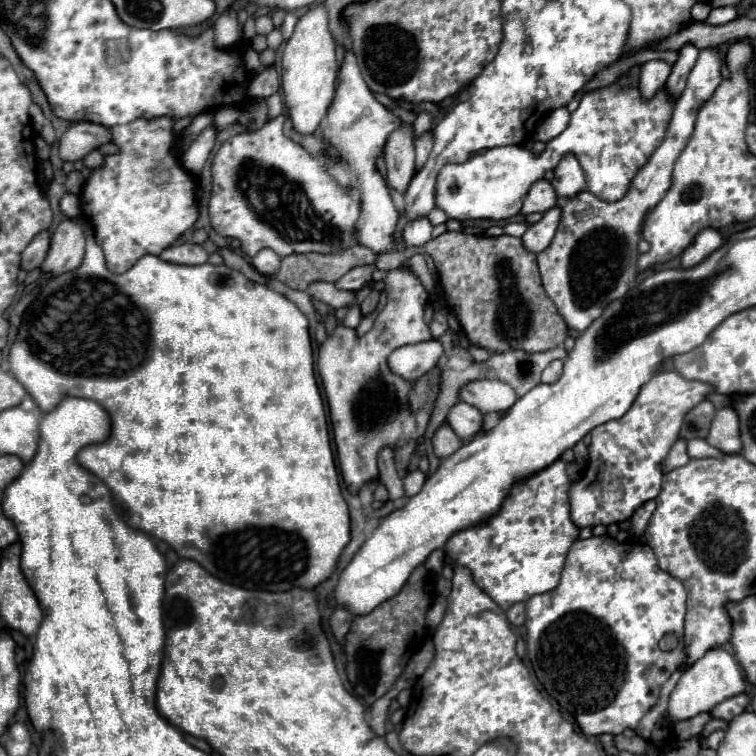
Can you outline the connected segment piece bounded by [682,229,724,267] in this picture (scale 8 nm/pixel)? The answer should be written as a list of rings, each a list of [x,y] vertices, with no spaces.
[[[702,229],[698,233],[698,237],[694,237],[694,241],[682,253],[682,267],[698,265],[702,259],[706,259],[710,253],[714,253],[714,249],[718,249],[722,243],[724,243],[724,239],[722,239],[720,231]]]

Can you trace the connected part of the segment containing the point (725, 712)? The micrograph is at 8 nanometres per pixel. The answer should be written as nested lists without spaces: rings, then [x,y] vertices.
[[[742,693],[742,695],[738,695],[738,697],[732,697],[732,699],[722,701],[722,705],[716,705],[710,713],[712,713],[714,717],[718,717],[718,719],[730,721],[730,719],[736,717],[738,713],[746,711],[746,709],[748,709],[748,703],[750,703],[750,699]]]

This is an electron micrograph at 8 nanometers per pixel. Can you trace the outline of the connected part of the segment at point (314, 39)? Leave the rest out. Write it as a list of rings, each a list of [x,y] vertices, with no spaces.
[[[322,5],[312,7],[296,23],[294,35],[282,53],[282,91],[288,107],[288,117],[294,129],[302,135],[312,135],[324,119],[336,87],[336,43],[328,31],[328,15]]]

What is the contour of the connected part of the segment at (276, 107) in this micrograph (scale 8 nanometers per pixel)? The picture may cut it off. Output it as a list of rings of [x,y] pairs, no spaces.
[[[280,93],[270,95],[270,97],[266,99],[266,103],[268,103],[268,115],[270,115],[270,117],[276,117],[276,115],[280,115],[280,113],[284,111],[284,105],[282,105],[282,95],[280,95]]]

